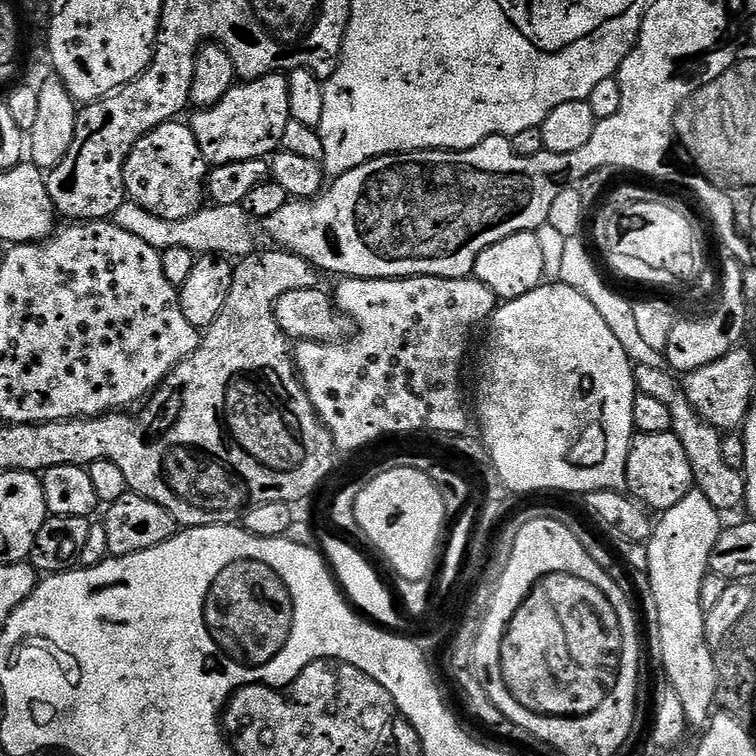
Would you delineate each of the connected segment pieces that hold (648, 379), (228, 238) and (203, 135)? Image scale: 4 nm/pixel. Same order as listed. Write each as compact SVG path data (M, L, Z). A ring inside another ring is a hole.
M639 366L635 369L636 391L650 394L650 398L658 398L658 402L670 409L672 431L682 442L686 450L686 458L690 458L690 470L695 491L706 494L710 506L714 506L721 514L728 514L736 507L744 504L746 482L741 470L733 470L722 458L722 432L713 424L706 422L690 406L690 398L686 398L684 385L667 367Z
M126 202L118 206L114 223L122 226L122 230L130 230L130 234L142 238L142 242L149 243L161 253L182 246L182 250L195 252L197 257L223 254L228 258L243 258L251 256L257 247L256 236L252 233L254 221L239 204L234 206L212 204L199 208L194 214L190 214L190 218L171 220L162 218L157 212L151 212L137 204Z
M287 75L237 82L222 102L193 113L190 127L198 142L198 150L202 150L202 158L206 158L208 165L271 157L283 145L286 126L292 119Z

